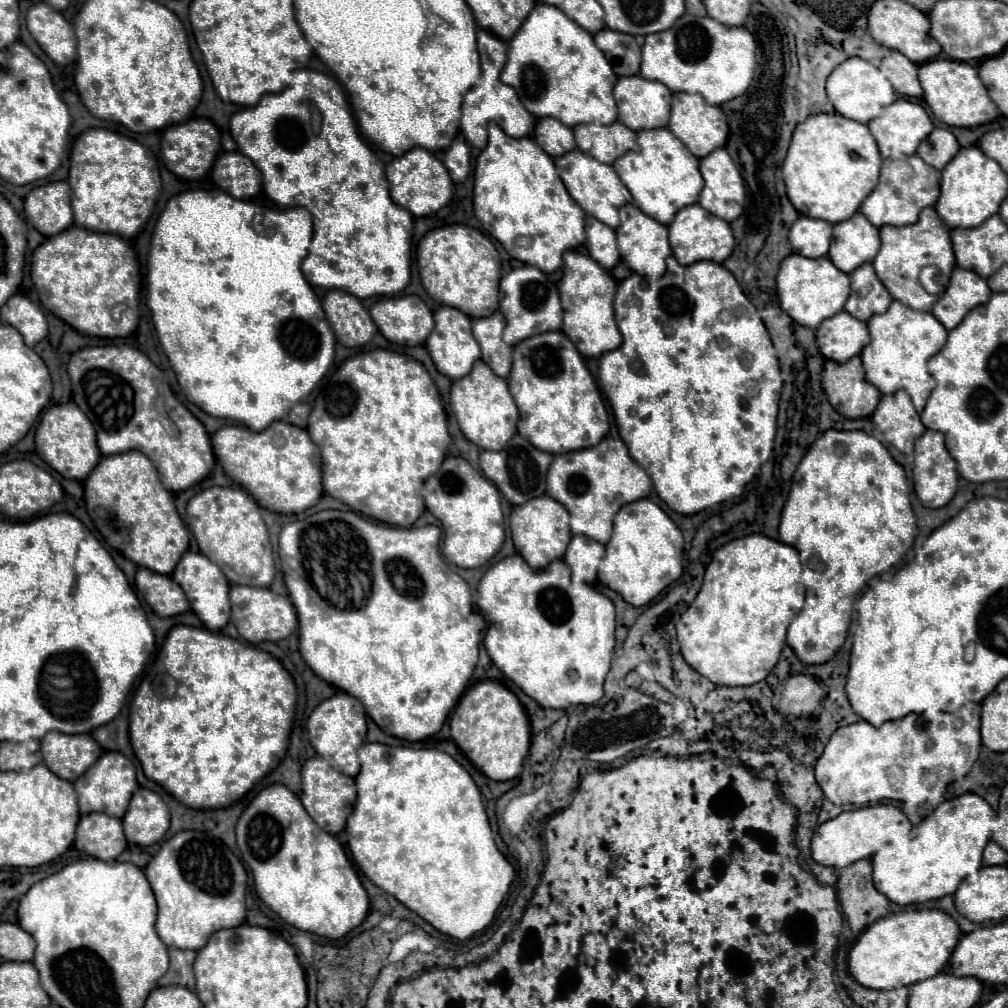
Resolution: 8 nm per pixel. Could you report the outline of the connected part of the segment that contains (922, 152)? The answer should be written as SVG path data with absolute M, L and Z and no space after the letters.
M935 127L933 133L921 141L919 149L917 149L917 155L929 163L931 167L935 169L943 169L959 151L959 143L955 139L955 135L947 129L941 129L941 127Z

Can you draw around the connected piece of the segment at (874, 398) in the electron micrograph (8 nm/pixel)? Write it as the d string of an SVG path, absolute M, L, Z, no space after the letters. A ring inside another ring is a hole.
M853 357L847 363L825 361L823 389L831 407L847 419L871 417L881 399L881 393L865 381L859 357Z

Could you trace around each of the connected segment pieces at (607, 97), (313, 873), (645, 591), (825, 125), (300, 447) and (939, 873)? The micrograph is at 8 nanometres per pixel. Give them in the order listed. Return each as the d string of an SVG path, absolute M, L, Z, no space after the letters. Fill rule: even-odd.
M537 3L521 29L509 41L509 57L501 71L501 79L517 91L521 103L535 117L553 117L567 127L575 127L579 123L615 123L617 119L617 107L611 95L617 75L613 73L603 51L595 47L593 35L553 5Z
M273 783L265 787L241 813L235 825L235 833L237 833L237 847L241 851L241 857L253 873L255 891L259 899L289 925L327 939L341 939L363 923L369 911L369 895L353 863L349 861L341 843L333 835L325 833L307 815L299 797L293 791L289 791L285 785Z
M649 499L625 505L613 521L613 537L605 545L607 555L599 567L599 581L617 591L625 603L643 607L684 572L683 535L671 517Z
M819 113L795 127L781 171L789 201L799 215L835 225L855 215L863 199L875 189L881 161L877 143L863 123L841 117L839 113Z
M275 421L261 433L243 425L227 425L211 435L211 443L223 471L269 511L283 515L303 513L315 507L323 495L321 453L311 441L307 429L295 427L287 421Z
M975 793L943 801L929 817L911 829L909 841L887 843L869 859L875 889L897 905L925 903L953 895L959 883L981 867L981 853L991 839L995 817L991 805Z

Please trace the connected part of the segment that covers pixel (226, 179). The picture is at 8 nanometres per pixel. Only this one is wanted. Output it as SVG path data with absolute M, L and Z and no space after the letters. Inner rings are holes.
M221 153L215 161L211 179L223 191L227 191L235 199L253 199L261 191L261 175L259 169L245 155Z

